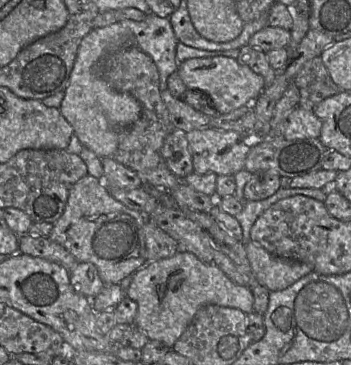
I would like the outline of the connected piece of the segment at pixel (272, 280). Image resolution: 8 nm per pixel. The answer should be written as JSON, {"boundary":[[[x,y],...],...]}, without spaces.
{"boundary":[[[251,241],[245,243],[245,251],[256,279],[270,292],[284,290],[312,272],[308,264],[272,255]]]}

